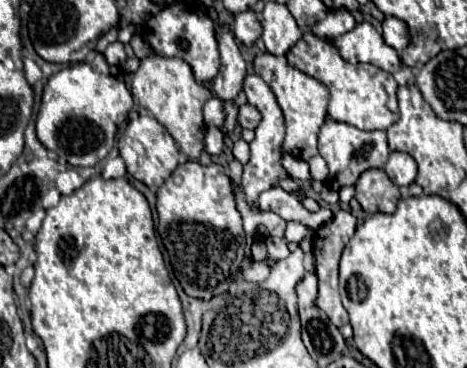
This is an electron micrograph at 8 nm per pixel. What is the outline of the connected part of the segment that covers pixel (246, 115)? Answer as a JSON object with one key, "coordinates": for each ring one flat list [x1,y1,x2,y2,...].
{"coordinates":[[242,103,242,105,240,105,238,123,242,125,242,129,252,129,252,131,254,131,260,121,262,121,262,117,260,117,260,111,258,111,256,107,252,107,252,105,248,105,248,103]]}

